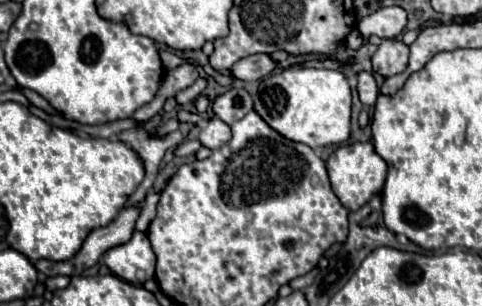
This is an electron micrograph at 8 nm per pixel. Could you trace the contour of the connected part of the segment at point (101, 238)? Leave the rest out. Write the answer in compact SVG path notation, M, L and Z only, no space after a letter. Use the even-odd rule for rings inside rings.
M143 201L135 203L131 207L125 207L117 215L117 219L111 221L107 227L99 227L99 229L91 231L75 257L71 257L67 261L41 259L41 261L35 263L35 267L41 273L45 273L47 277L53 277L53 275L69 275L69 277L79 275L81 271L93 267L107 249L117 247L121 243L127 243L131 239L141 207L143 207Z

